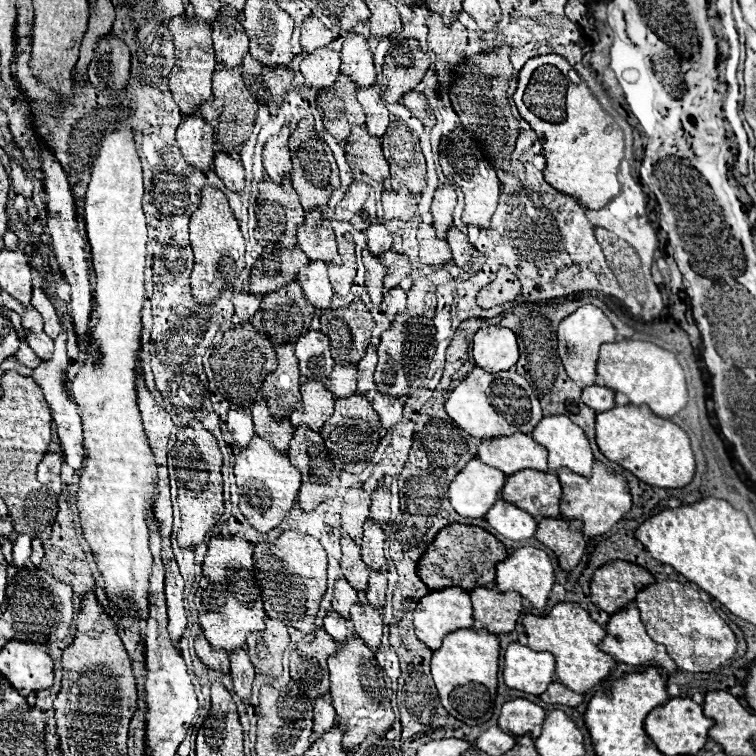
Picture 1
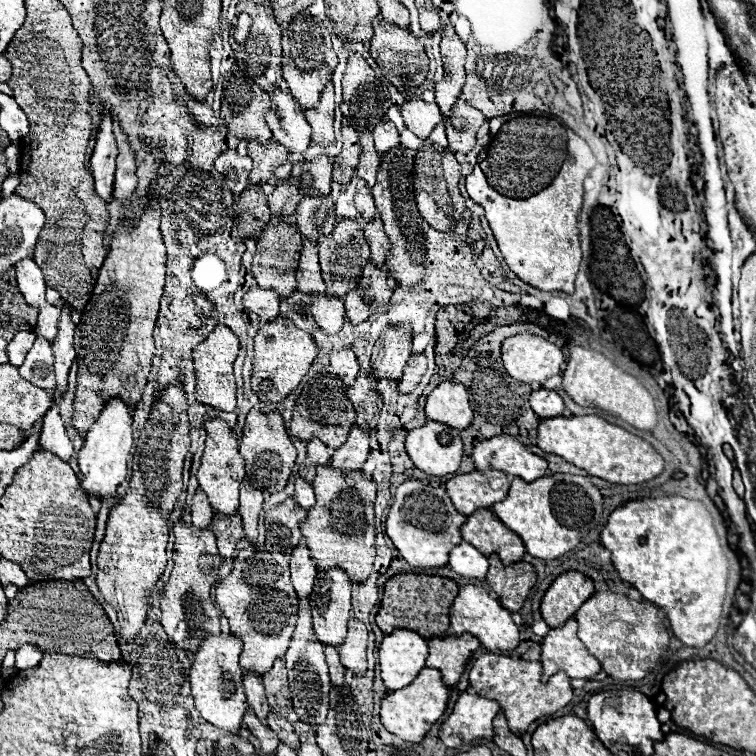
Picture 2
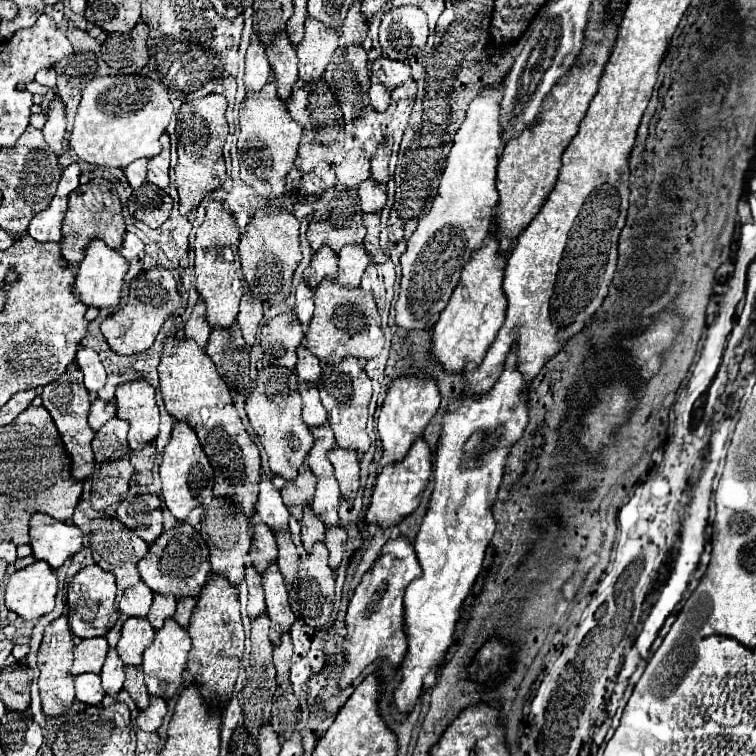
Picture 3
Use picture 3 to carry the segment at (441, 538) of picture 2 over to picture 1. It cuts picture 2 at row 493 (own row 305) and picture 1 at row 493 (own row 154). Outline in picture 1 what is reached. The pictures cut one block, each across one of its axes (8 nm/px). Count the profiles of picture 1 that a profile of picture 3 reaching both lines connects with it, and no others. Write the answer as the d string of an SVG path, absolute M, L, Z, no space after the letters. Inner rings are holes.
M474 458L450 482L448 500L460 516L484 518L500 498L504 482L506 476L500 474L500 470L486 466Z

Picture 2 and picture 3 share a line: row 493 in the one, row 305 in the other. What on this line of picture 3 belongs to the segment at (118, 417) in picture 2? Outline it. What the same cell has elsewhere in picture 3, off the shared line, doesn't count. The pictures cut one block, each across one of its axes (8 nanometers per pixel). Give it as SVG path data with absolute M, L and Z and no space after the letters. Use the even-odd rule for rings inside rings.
M92 240L86 248L86 256L78 268L76 280L74 280L74 294L80 302L86 306L94 306L98 310L102 308L114 308L120 298L122 298L122 286L124 286L124 276L128 272L128 262L118 250L108 248L102 240Z

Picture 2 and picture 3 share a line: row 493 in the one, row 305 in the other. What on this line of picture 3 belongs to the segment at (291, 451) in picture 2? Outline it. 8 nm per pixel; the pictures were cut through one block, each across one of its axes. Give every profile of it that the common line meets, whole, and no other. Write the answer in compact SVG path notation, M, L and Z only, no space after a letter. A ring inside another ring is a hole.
M260 210L254 214L244 234L240 236L238 250L240 250L244 280L248 282L252 296L260 298L264 306L276 306L284 302L290 294L292 274L302 260L300 244L298 244L298 230L300 230L300 222L290 212Z

